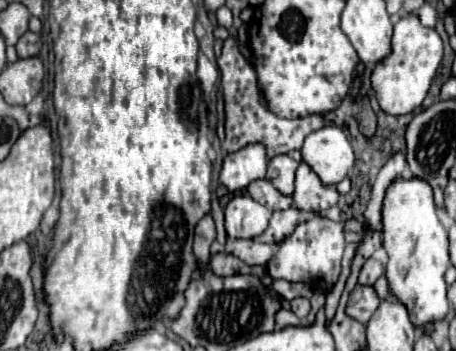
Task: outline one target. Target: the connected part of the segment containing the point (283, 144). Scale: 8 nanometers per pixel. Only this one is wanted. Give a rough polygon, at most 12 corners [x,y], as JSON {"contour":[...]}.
{"contour":[[232,37],[218,67],[224,151],[264,143],[268,157],[300,149],[322,115],[280,119],[260,103],[256,73]]}

